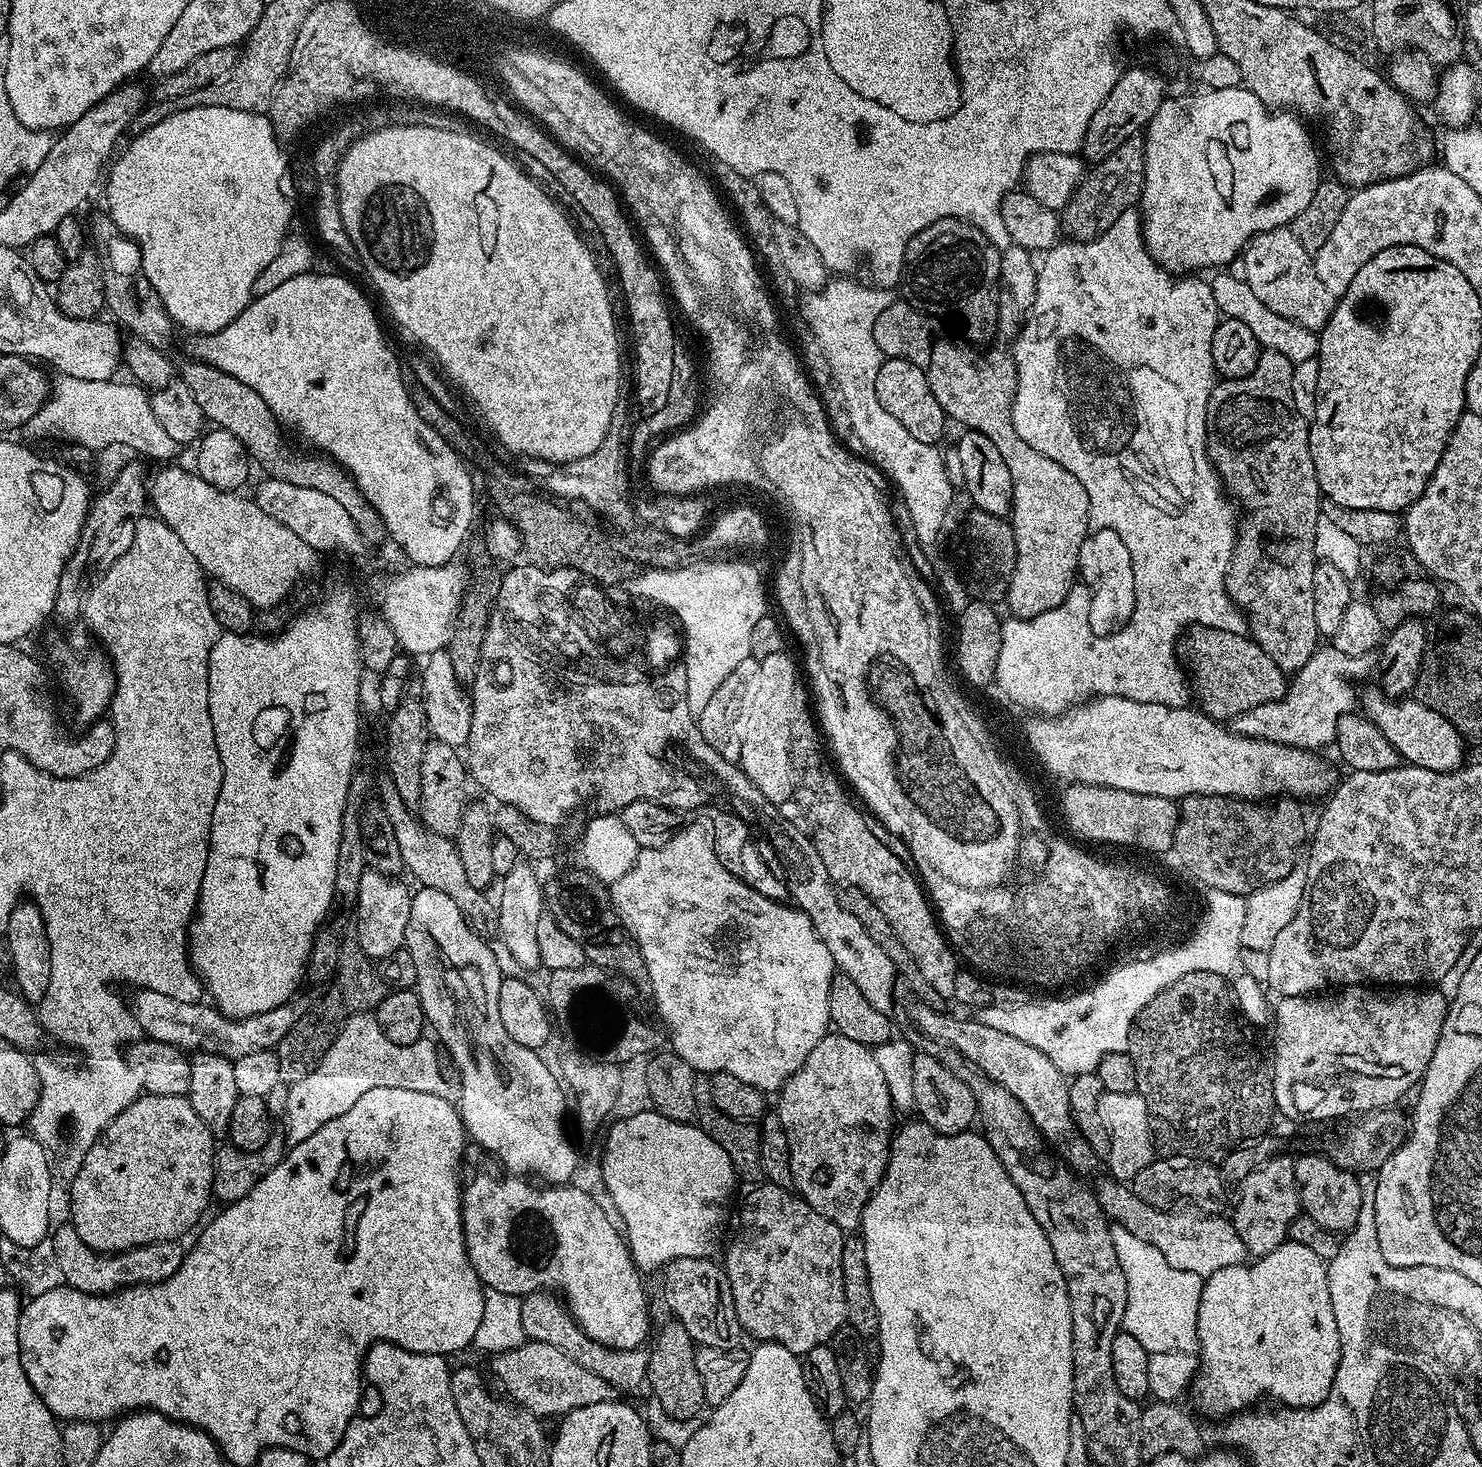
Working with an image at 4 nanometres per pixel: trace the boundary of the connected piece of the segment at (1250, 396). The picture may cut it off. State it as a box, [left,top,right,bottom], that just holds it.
[1208,351,1322,674]

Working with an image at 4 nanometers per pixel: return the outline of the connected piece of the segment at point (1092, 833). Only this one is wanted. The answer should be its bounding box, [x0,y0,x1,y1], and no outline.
[1060,784,1178,853]

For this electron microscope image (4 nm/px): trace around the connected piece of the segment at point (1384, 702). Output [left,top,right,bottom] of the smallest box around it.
[1362,691,1465,772]

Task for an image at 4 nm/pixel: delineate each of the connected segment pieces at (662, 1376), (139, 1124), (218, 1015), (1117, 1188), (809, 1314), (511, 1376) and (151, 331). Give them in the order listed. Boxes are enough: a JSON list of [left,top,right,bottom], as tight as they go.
[[646,1322,705,1421],[70,1094,217,1254],[130,988,309,1061],[1095,1178,1250,1278],[722,1182,848,1354],[491,1339,618,1418],[90,214,174,349]]

